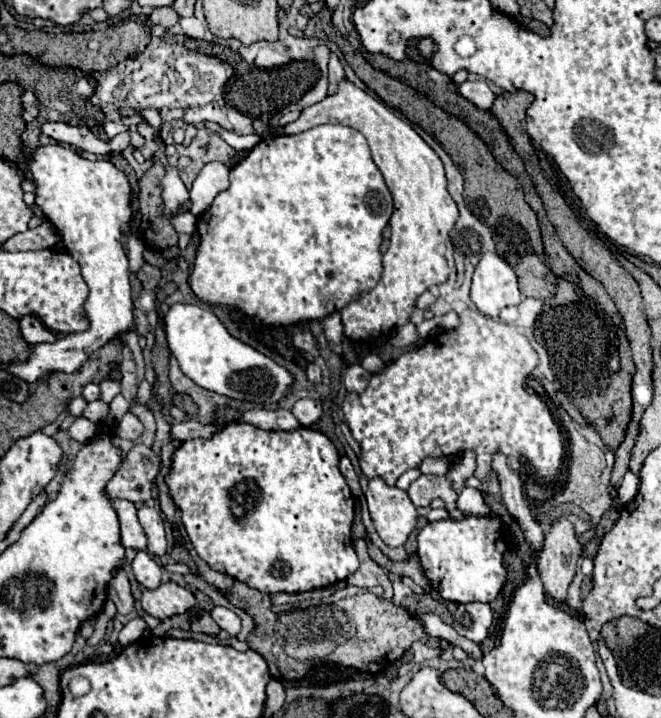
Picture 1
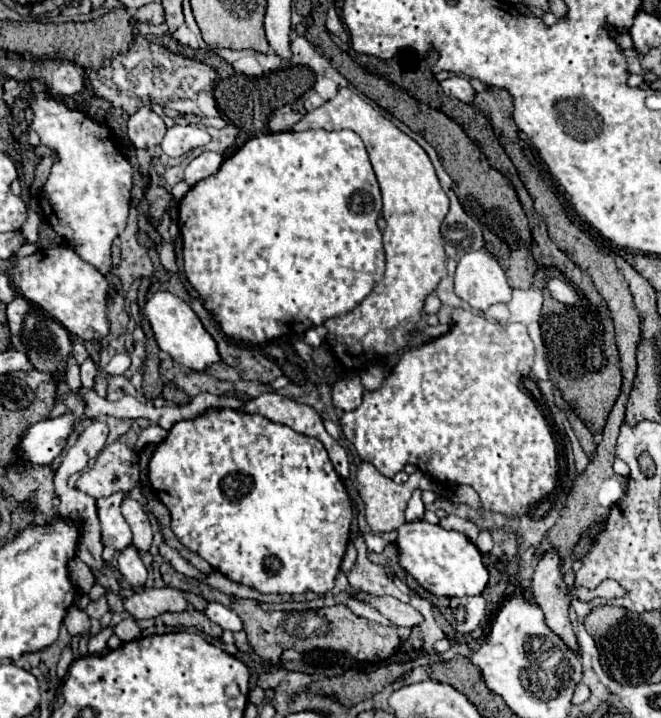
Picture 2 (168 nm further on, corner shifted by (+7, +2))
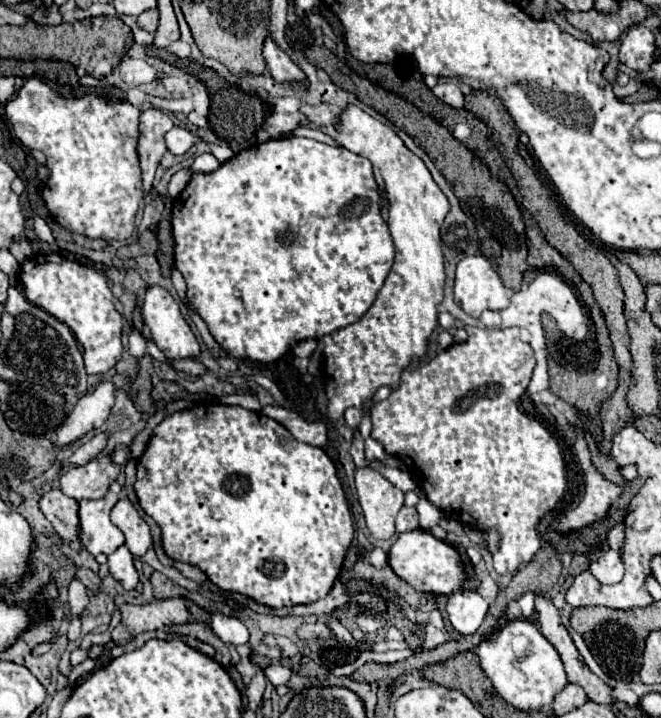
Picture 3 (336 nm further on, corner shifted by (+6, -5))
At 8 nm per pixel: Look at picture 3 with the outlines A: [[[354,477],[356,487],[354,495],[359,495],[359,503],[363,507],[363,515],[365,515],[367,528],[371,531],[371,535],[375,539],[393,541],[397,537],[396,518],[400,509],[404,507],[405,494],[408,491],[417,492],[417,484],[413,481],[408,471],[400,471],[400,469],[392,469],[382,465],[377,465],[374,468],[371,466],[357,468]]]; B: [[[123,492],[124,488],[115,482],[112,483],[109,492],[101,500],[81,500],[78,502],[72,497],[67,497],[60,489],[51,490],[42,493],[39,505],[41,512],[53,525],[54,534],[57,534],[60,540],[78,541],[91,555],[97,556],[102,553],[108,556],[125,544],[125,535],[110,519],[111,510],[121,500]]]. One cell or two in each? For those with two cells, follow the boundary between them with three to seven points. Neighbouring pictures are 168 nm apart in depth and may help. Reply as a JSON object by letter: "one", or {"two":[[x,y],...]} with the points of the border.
{"A":{"two":[[377,467],[386,478],[405,493]]},"B":{"two":[[79,502],[79,522],[80,541]]}}

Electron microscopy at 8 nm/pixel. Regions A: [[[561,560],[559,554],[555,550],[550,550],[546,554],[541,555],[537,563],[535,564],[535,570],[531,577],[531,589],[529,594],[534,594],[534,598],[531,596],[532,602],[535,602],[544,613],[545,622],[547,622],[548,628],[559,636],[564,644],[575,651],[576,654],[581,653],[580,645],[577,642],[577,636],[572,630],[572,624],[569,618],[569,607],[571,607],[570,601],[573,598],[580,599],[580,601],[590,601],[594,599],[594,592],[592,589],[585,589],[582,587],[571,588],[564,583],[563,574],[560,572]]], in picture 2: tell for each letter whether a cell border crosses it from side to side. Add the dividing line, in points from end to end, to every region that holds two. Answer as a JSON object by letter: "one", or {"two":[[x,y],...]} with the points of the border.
{"A":"one"}

